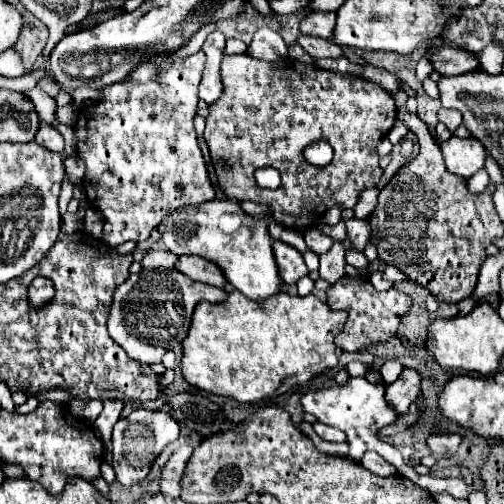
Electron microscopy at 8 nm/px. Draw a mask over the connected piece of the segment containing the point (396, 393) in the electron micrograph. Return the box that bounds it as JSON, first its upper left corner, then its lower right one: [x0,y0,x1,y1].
[386,368,422,416]

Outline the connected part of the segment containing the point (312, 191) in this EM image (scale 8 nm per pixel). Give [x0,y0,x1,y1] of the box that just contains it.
[204,54,396,230]

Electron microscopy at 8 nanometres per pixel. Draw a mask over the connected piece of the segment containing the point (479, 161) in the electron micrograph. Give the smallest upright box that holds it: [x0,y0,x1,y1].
[442,136,486,178]

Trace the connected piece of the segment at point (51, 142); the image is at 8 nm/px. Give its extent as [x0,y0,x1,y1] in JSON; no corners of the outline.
[36,124,64,152]

